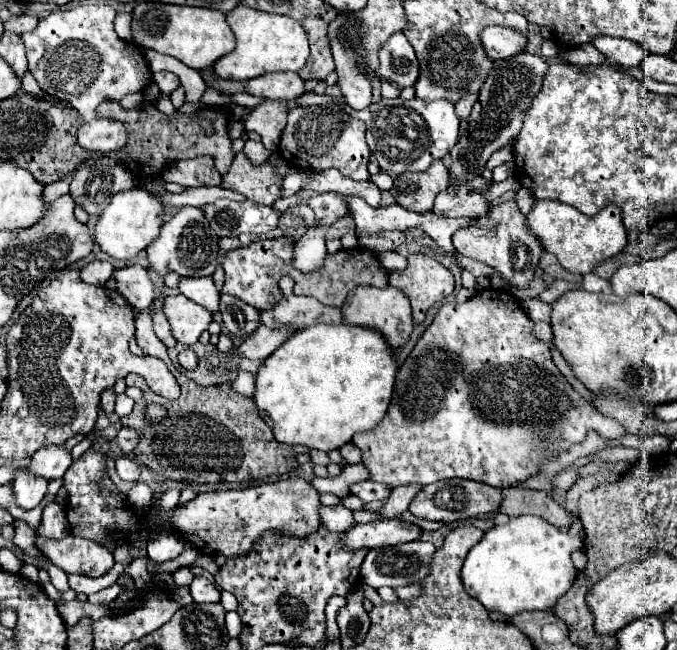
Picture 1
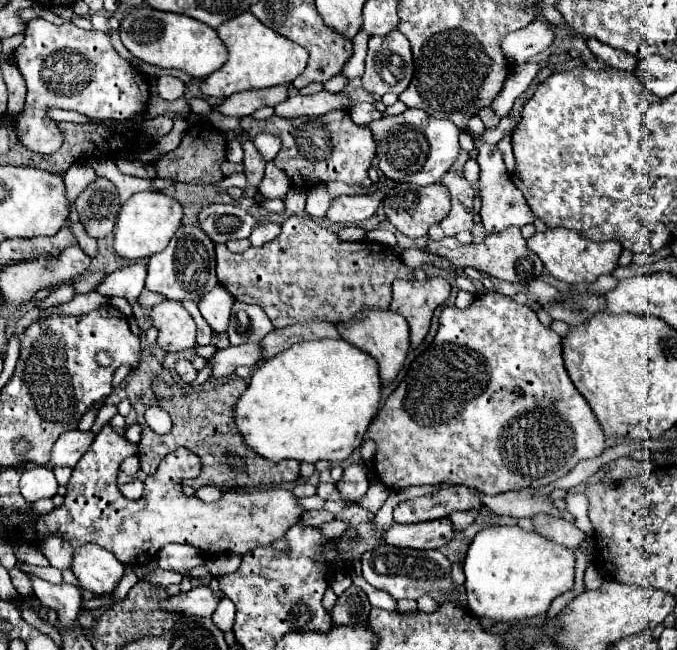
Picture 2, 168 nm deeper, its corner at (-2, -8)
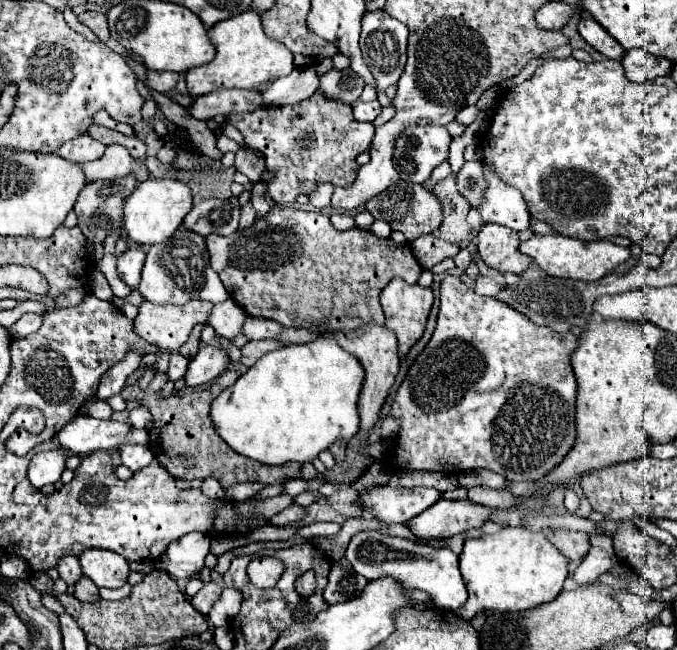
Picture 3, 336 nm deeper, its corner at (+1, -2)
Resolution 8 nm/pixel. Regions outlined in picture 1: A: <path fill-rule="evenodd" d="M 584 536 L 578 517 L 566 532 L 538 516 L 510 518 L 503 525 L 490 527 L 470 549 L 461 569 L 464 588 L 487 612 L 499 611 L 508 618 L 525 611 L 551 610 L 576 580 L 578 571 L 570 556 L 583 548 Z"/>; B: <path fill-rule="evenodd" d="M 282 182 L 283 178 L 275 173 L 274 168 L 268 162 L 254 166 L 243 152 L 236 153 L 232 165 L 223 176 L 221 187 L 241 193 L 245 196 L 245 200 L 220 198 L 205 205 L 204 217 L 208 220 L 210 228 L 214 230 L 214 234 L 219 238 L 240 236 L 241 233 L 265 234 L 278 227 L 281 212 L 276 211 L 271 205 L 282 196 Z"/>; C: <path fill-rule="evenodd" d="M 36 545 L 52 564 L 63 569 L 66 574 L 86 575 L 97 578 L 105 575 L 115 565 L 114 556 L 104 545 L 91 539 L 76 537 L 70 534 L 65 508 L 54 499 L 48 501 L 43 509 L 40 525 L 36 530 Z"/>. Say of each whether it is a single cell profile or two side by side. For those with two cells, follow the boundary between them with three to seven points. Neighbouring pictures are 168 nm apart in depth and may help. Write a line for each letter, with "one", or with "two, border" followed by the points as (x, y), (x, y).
A: one
B: two, border (245, 198), (258, 202), (270, 206)
C: two, border (69, 534), (56, 539), (46, 539), (42, 536), (37, 536)

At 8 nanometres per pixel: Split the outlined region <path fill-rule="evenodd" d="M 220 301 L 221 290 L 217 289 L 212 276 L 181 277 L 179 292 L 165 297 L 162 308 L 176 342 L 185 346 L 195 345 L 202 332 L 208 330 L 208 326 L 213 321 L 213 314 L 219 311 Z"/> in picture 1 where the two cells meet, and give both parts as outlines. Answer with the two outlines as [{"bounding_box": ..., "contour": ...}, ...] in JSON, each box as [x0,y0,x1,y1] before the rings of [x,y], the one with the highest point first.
[{"bounding_box":[179,276,221,313],"contour":[[[212,276],[199,278],[181,277],[179,282],[179,292],[188,297],[203,309],[210,313],[219,311],[221,301],[221,290],[218,290]]]},{"bounding_box":[163,292,213,345],"contour":[[[178,292],[165,297],[163,312],[176,342],[195,345],[213,321],[213,313]]]}]

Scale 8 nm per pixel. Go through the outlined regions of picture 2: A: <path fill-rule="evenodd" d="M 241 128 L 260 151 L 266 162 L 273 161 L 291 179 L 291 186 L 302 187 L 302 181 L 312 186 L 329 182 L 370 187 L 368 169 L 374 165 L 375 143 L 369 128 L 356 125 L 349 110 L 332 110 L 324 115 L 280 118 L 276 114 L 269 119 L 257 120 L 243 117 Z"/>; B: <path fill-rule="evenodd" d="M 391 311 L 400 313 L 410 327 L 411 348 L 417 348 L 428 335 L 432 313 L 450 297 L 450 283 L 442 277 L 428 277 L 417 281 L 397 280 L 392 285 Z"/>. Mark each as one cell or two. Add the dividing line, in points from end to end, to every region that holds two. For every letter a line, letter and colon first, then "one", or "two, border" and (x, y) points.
A: two, border (251, 139), (261, 131), (269, 131), (276, 134), (280, 138), (281, 146), (273, 160)
B: one

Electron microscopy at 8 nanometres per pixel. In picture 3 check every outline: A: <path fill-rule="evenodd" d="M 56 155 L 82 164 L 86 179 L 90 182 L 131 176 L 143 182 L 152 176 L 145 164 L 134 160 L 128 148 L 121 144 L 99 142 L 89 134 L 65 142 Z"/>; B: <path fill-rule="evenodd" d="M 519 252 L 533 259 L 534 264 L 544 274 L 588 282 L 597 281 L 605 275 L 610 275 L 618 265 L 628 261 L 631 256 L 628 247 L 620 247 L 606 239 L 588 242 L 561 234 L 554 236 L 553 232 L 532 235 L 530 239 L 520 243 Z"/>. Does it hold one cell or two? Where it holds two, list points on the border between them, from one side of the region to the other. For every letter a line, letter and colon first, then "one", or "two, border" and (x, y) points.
A: two, border (106, 144), (101, 156), (92, 161), (81, 163)
B: one

